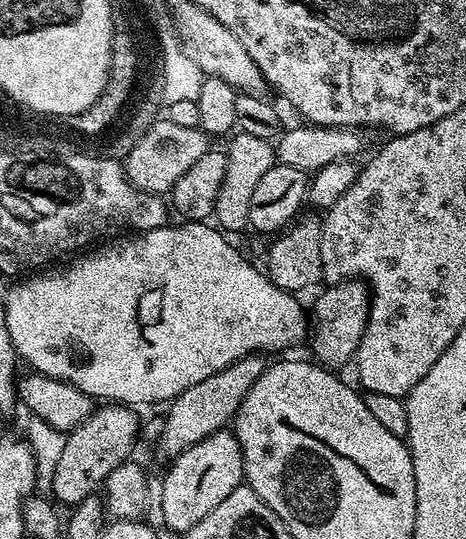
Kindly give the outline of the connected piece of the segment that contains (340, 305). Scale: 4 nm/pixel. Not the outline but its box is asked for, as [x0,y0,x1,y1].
[310,277,372,369]

